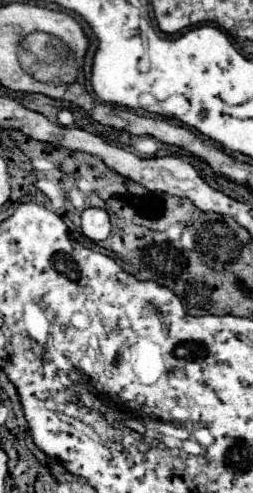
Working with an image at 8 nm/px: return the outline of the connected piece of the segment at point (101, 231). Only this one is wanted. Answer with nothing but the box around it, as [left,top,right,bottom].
[81,207,111,241]

